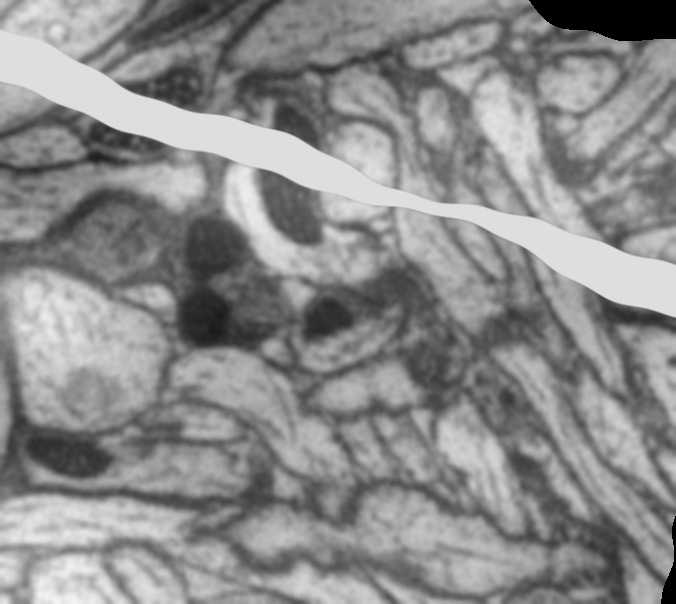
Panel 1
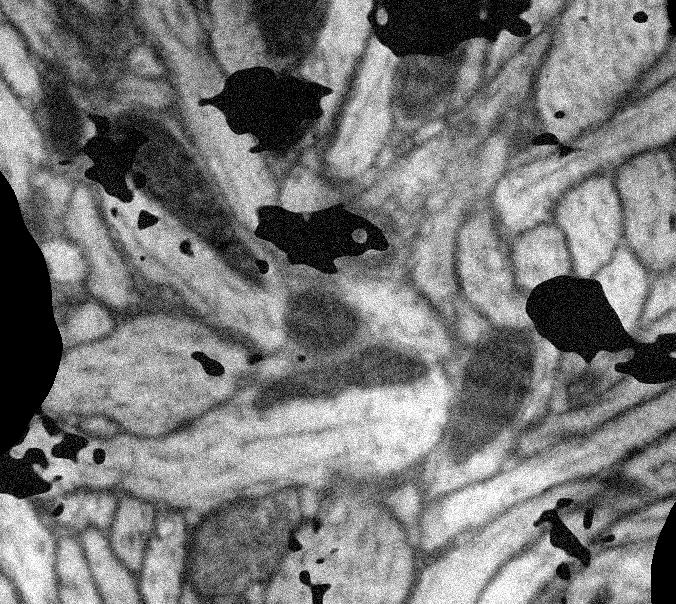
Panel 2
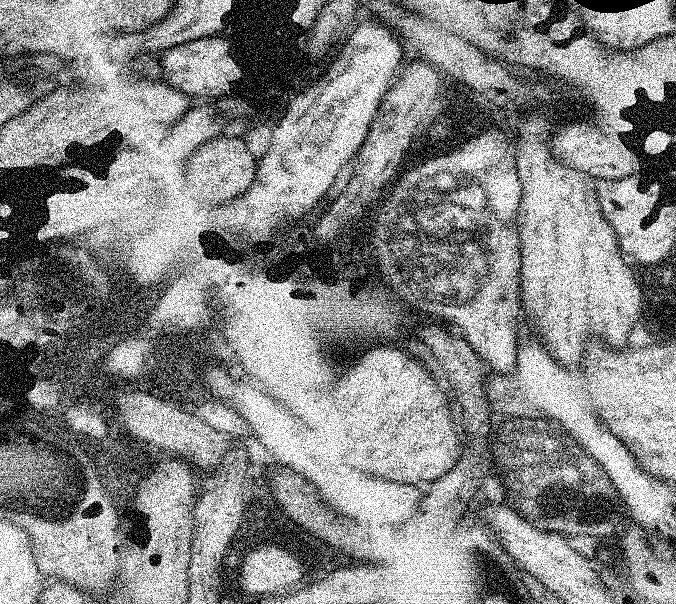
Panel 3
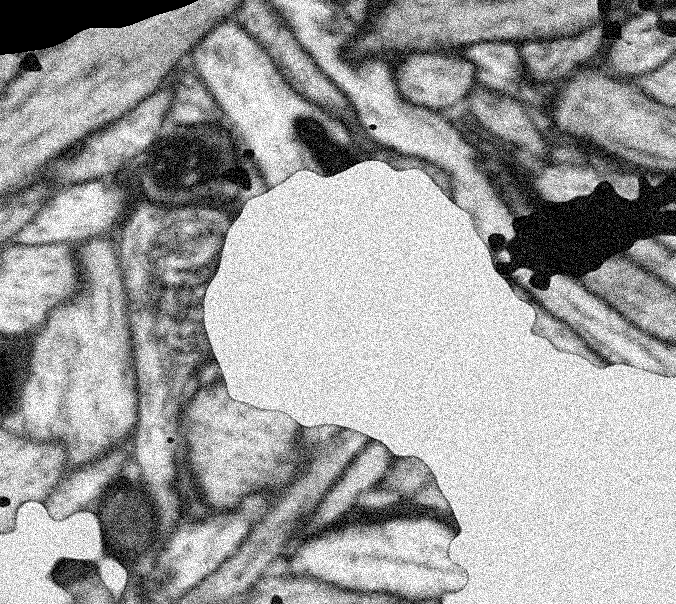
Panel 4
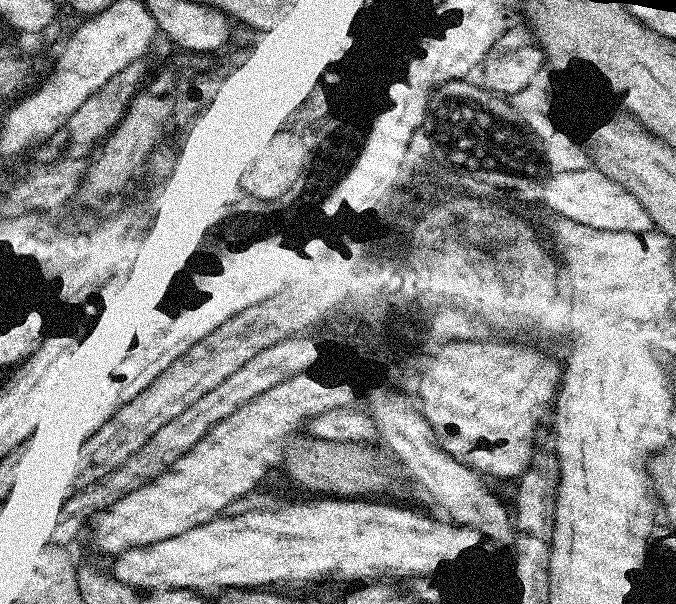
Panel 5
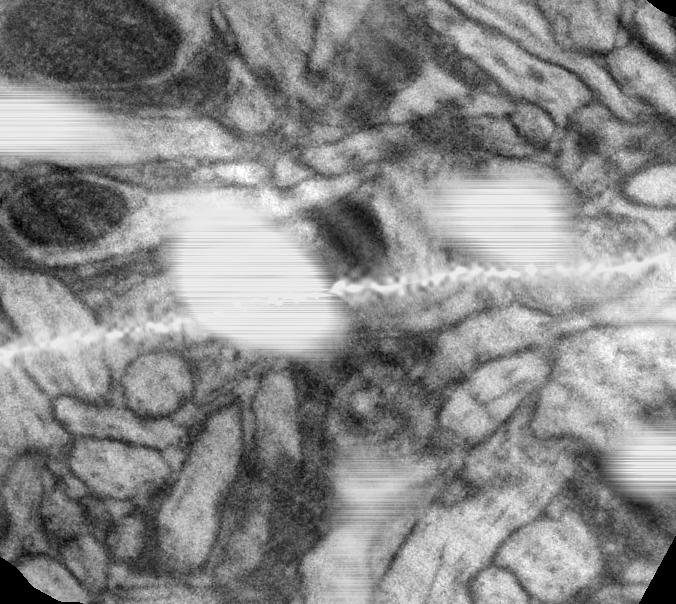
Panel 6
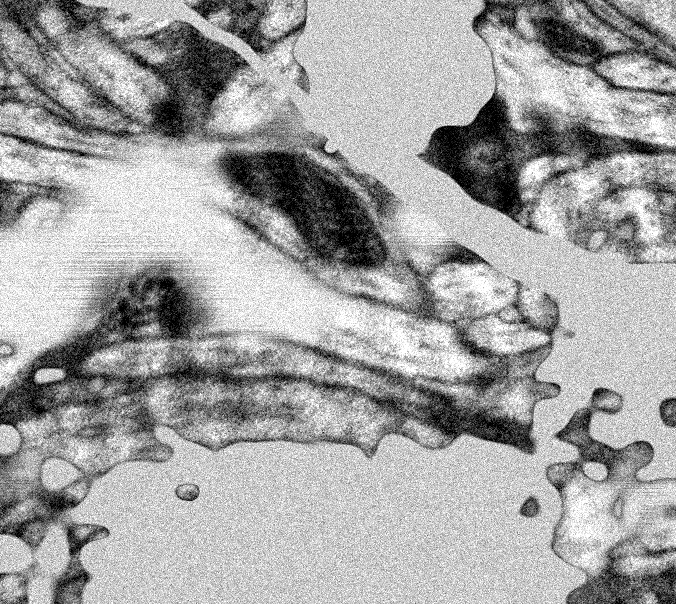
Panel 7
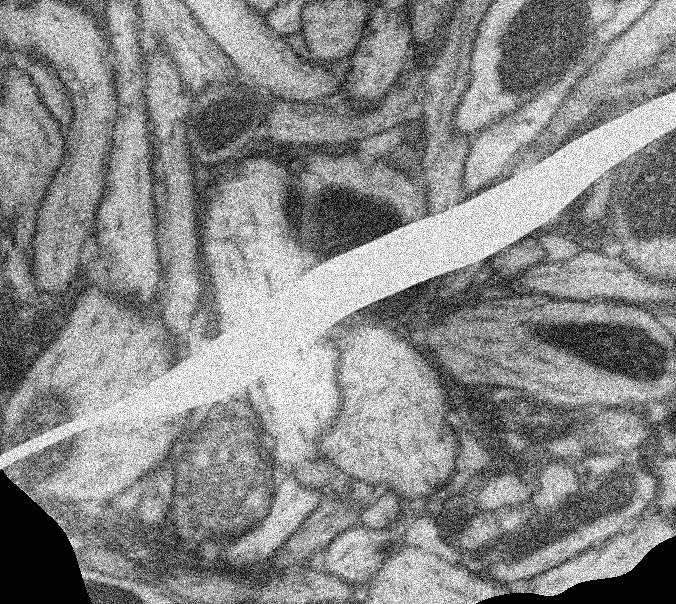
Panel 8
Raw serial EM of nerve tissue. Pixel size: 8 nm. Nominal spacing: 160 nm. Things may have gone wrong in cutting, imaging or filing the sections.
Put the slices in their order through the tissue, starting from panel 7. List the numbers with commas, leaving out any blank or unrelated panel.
7, 1, 5, 4, 3, 6, 8, 2

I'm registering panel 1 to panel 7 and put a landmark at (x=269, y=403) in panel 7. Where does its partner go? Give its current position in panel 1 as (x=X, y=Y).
(x=383, y=497)

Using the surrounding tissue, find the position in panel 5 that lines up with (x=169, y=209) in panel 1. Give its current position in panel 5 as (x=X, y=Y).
(x=426, y=220)

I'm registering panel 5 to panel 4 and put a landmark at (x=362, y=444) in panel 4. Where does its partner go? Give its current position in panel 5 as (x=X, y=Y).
(x=348, y=422)

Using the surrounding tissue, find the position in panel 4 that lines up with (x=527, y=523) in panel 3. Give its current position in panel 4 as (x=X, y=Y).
(x=150, y=572)

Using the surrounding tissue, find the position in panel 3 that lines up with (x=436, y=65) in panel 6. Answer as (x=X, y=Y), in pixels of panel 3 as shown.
(x=315, y=589)

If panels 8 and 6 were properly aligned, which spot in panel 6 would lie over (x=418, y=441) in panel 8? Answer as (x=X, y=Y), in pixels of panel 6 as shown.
(x=458, y=110)

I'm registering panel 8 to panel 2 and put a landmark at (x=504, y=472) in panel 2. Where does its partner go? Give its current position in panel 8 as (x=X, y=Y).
(x=142, y=140)

